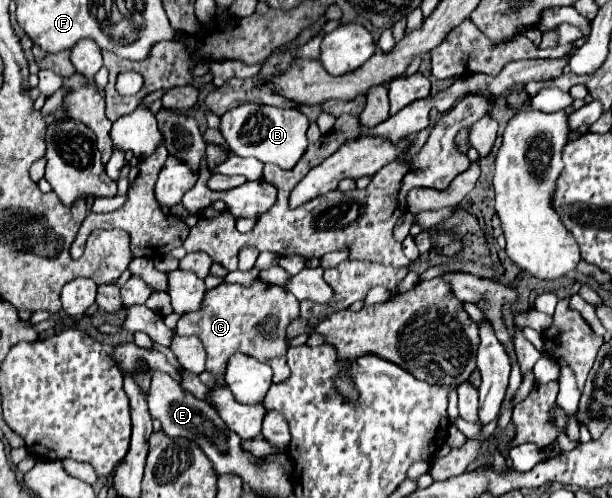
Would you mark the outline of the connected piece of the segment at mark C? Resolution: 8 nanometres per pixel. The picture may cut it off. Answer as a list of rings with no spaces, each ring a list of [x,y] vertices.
[[[257,282],[251,288],[241,284],[219,284],[209,290],[205,296],[205,308],[201,312],[183,314],[177,324],[179,336],[197,336],[203,340],[207,350],[207,372],[221,376],[225,364],[233,352],[243,352],[253,356],[273,368],[273,382],[281,384],[291,376],[287,366],[287,342],[285,328],[291,320],[297,318],[299,302],[295,296],[289,296],[281,286],[271,286]]]

